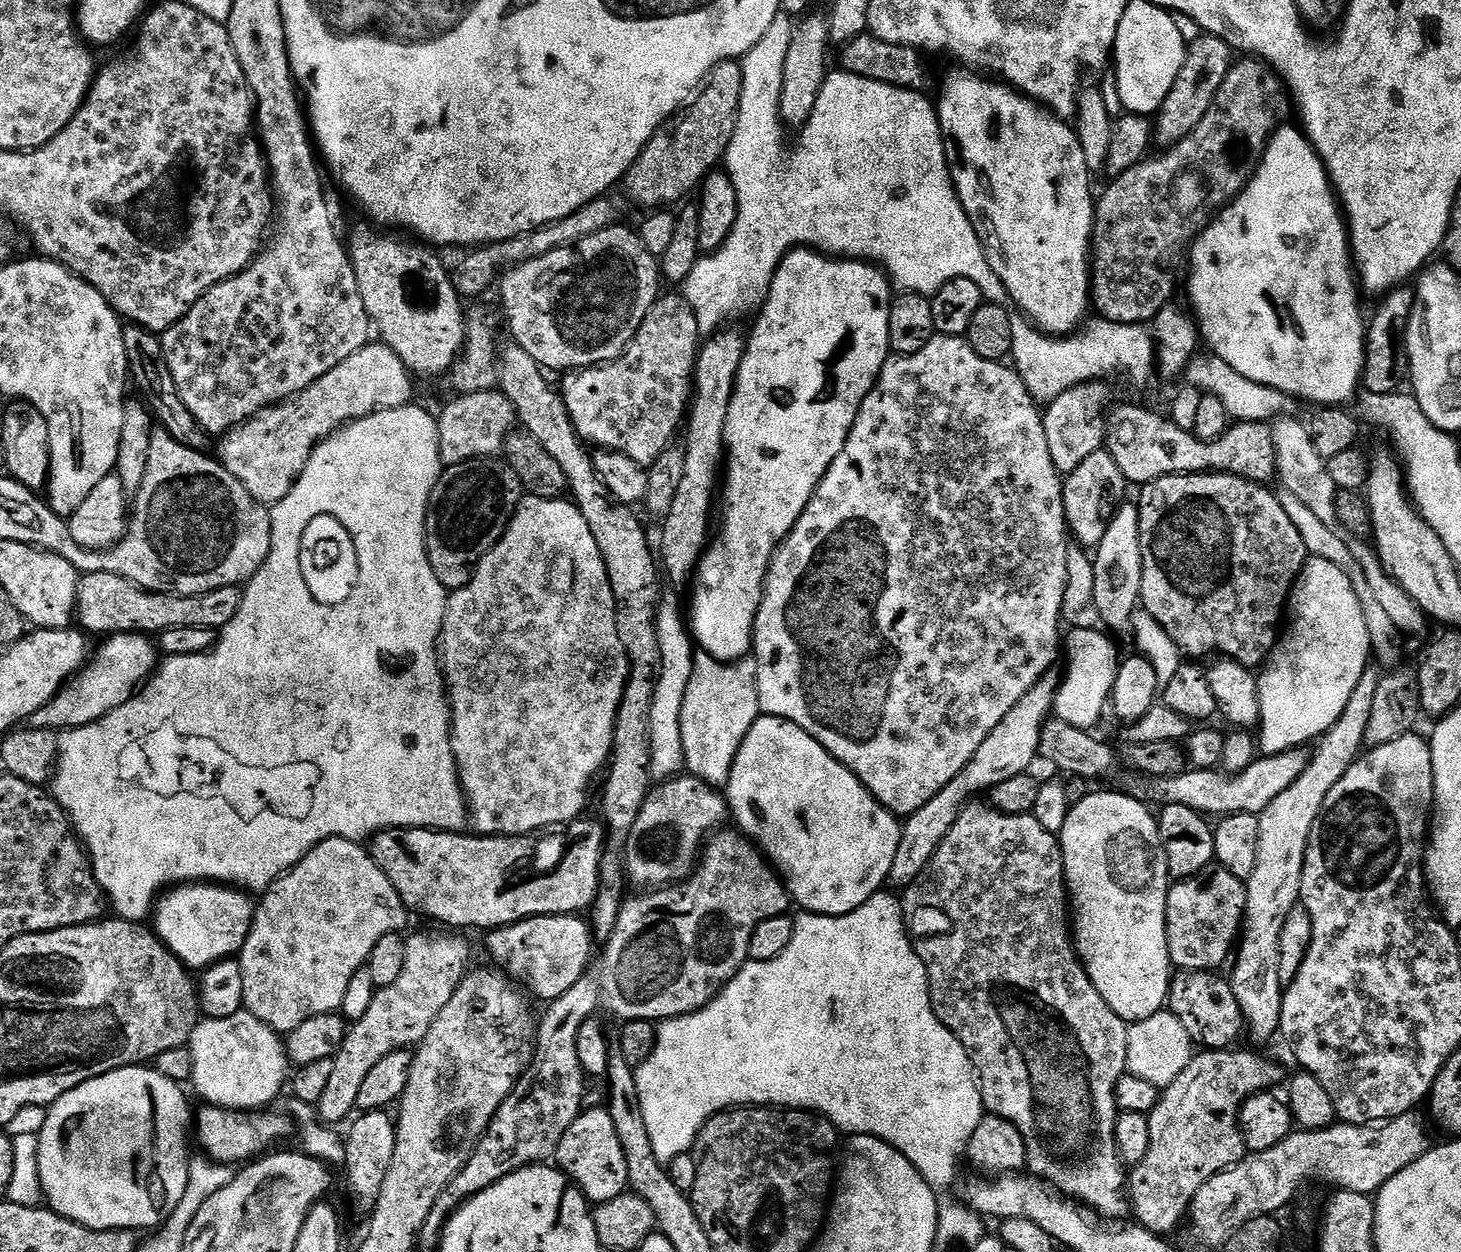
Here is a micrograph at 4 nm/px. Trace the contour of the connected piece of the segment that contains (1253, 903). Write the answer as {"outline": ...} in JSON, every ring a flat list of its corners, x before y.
{"outline":[[1369,666,1362,674,1358,686,1354,686,1354,694,1350,694,1350,702,1346,702,1346,710,1342,710,1342,718,1334,722,1334,726,1320,737,1314,751,1308,757,1306,770,1302,770,1298,780,1287,787,1284,793,1278,794,1270,806,1259,815,1258,826,1258,862,1254,866,1254,874,1246,882,1248,885,1248,897,1246,898,1246,910,1242,931,1238,937,1238,947,1234,952,1234,963,1231,965,1232,976,1230,983,1234,990,1234,998,1238,998,1238,1006,1244,1015,1247,1035,1252,1035,1256,1044,1264,1044,1273,1035,1280,1031,1280,1015,1282,1014,1282,1002,1284,1001,1285,985,1278,978,1278,938,1282,938,1282,926,1286,923,1286,914,1294,910,1294,906,1300,903,1300,883,1302,882,1302,870,1304,869,1304,855,1310,838,1310,830,1318,818,1318,814,1324,805,1326,794,1334,790,1334,786,1350,770,1355,760,1362,755,1364,735,1366,734,1366,722,1370,722,1370,709,1374,704,1374,694,1378,694,1381,673,1375,672,1375,667]]}

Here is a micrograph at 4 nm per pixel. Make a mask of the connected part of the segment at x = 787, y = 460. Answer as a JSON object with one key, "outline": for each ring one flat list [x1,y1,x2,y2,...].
{"outline":[[807,246,793,248,787,252,784,261,778,266,771,286,768,287,768,296,764,299,758,315,756,325,752,328,752,337,746,340,744,357,740,369,736,374,736,385,726,414,724,430,724,447,726,449,726,463,722,468,722,490,724,486,724,509,720,512,720,533,715,533,714,539,708,544,706,551,694,571,692,588,692,624,690,632,695,643,708,655,720,661,737,661,745,659,753,651,752,631,756,625,756,611,764,597,764,579,768,576,768,568,772,564,772,555,777,547,794,530,798,518,811,502,816,488,828,472,828,467,838,458,838,454,846,446,846,438,858,418,858,410,862,402,870,394,884,369,884,363,890,359,890,310,894,299,894,285,887,275,877,265,863,260,847,258,833,258,817,252]]}

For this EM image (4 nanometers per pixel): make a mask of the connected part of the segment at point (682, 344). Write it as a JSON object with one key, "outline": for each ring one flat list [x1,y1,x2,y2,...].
{"outline":[[661,295,646,314,642,326,617,360,595,368,573,370,563,377,562,395,564,405,576,427,581,441,606,452,615,452,645,466,653,464,677,439,676,431,681,431,690,412,693,399,693,376,696,372,697,352,702,345,702,334,698,330,698,318,683,295]]}

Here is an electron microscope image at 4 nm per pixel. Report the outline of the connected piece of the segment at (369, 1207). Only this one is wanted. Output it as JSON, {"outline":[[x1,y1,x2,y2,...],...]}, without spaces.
{"outline":[[384,1110,360,1112,347,1125,348,1136,346,1132,343,1137,344,1164,346,1169,348,1168,348,1192,352,1195,352,1212,356,1216,364,1216,363,1218,371,1217,378,1202,378,1190,382,1188,386,1170,390,1166,390,1158,394,1158,396,1121,388,1115,389,1113]]}

